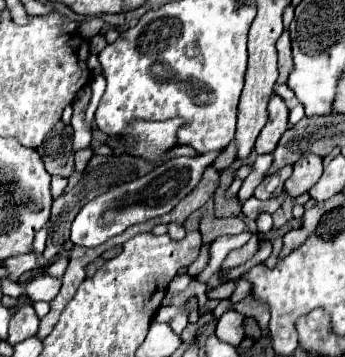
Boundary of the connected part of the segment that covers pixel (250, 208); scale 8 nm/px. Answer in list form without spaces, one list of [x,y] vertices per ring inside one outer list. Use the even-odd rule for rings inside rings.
[[[282,192],[276,200],[261,201],[252,197],[243,204],[242,212],[252,220],[255,220],[260,212],[267,212],[272,215],[280,208],[280,204],[282,204],[284,198],[286,198],[286,192]]]

